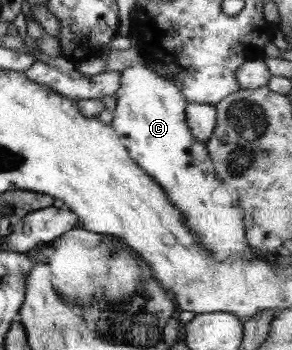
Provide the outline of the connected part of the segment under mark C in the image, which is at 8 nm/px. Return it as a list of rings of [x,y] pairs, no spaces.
[[[145,60],[136,61],[121,70],[121,87],[115,99],[117,103],[110,126],[121,136],[122,144],[128,149],[132,160],[162,187],[170,203],[182,213],[190,231],[198,237],[198,243],[204,245],[216,260],[256,254],[246,240],[244,212],[242,205],[238,204],[238,193],[216,174],[214,166],[211,166],[208,147],[194,136],[187,125],[185,108],[188,102],[173,81],[154,72]]]

